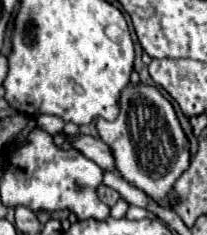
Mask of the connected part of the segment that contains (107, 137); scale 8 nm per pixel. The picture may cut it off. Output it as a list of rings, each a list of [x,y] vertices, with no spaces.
[[[128,84],[118,98],[118,118],[108,122],[98,118],[96,130],[104,144],[108,144],[116,172],[138,190],[146,192],[146,196],[154,196],[154,200],[164,200],[170,196],[174,182],[186,168],[190,166],[190,142],[178,122],[176,110],[162,96],[156,86],[148,84]]]

